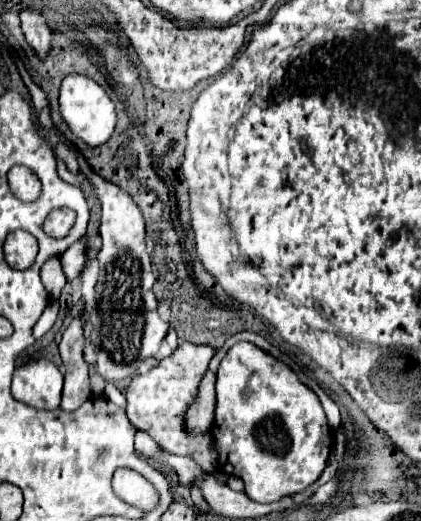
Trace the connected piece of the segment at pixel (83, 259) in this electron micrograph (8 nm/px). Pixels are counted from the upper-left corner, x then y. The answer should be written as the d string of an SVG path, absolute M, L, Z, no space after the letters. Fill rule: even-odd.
M86 236L80 238L78 242L74 242L62 256L60 256L60 264L62 264L62 270L66 274L66 280L74 280L82 274L82 270L86 268L86 262L88 262L88 242L86 242Z

